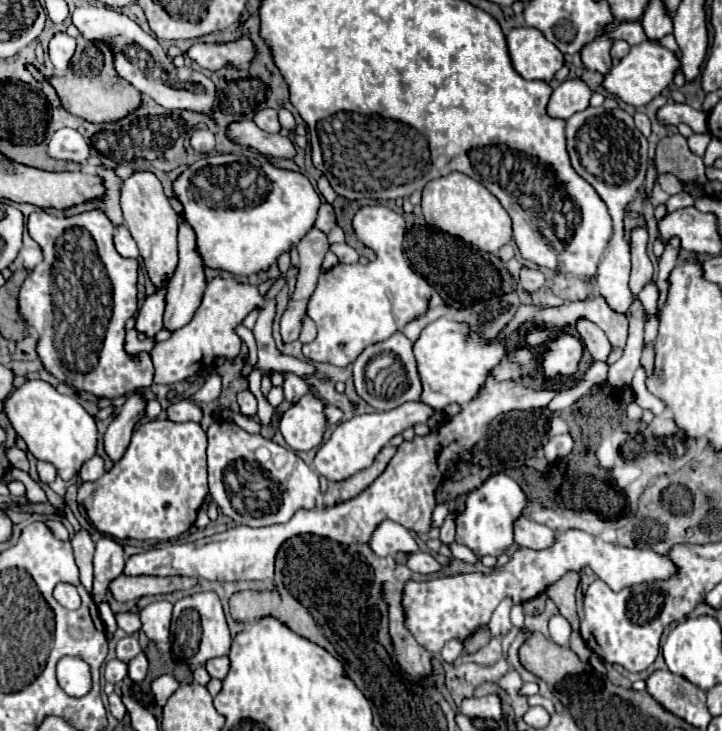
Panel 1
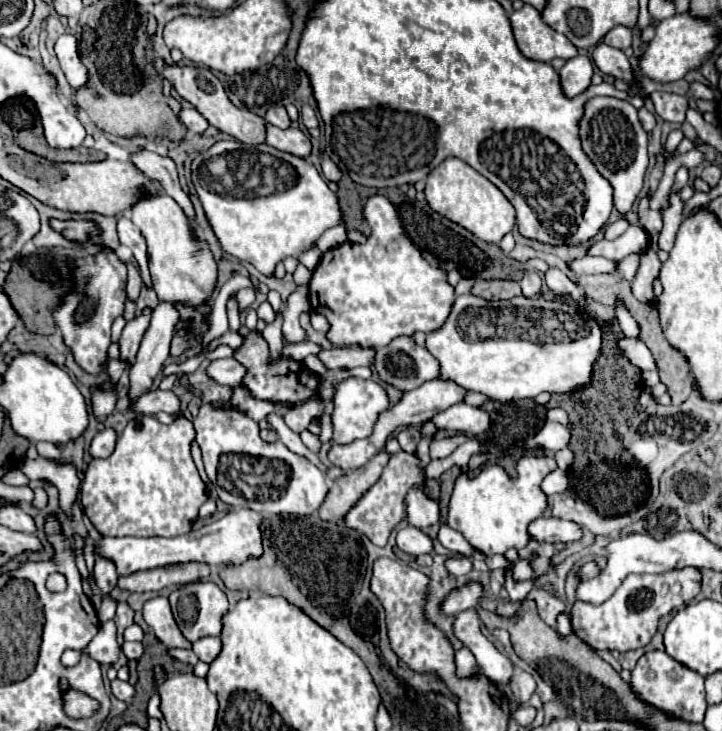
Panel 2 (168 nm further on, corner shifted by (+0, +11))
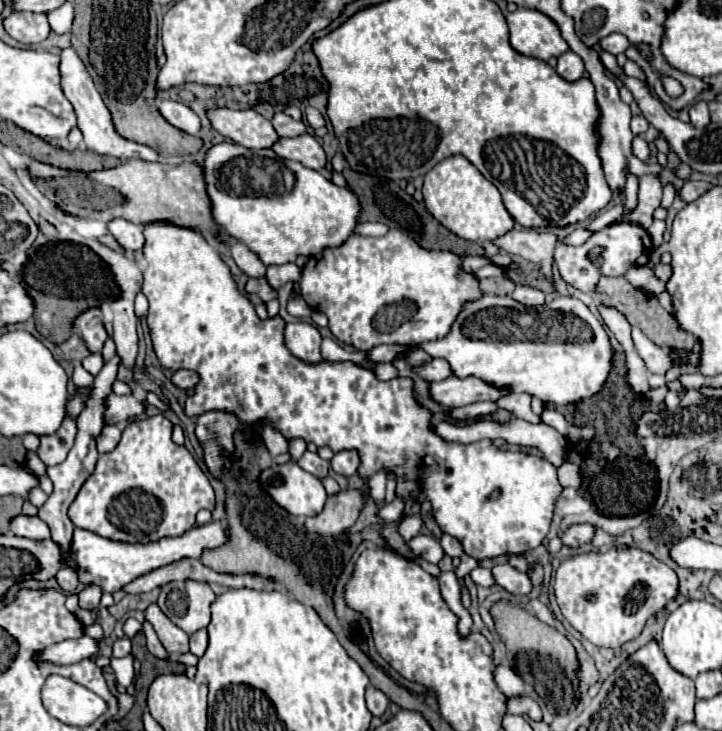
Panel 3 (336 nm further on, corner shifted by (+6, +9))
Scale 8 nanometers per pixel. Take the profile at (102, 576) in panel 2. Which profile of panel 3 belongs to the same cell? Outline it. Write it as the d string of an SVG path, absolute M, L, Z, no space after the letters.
M85 586L81 592L79 592L79 606L81 608L95 608L99 606L99 600L101 600L101 588L99 586Z

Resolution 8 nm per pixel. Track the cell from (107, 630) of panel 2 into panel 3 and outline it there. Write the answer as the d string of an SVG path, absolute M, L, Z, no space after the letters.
M83 636L77 640L63 640L59 644L53 644L41 652L43 660L49 660L53 664L75 664L85 658L93 658L99 652L99 642Z

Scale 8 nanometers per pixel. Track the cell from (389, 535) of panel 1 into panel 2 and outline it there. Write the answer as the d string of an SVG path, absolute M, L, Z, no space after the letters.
M405 526L403 530L399 530L397 546L403 552L413 554L413 556L421 556L421 554L431 554L433 552L431 536L427 536L425 532L421 532L419 528L413 528L413 526Z

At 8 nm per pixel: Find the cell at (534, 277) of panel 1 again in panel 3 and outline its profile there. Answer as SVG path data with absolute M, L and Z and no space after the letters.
M517 286L513 292L513 298L523 306L539 306L545 302L545 294L531 286Z

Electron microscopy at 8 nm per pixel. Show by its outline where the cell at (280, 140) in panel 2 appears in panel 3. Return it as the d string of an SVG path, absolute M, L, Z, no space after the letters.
M301 134L297 138L279 138L271 150L285 160L295 160L313 170L321 170L327 164L321 144L309 134Z

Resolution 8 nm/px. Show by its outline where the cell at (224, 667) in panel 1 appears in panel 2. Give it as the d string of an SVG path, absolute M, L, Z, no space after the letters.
M205 636L199 638L197 642L193 642L193 652L199 656L199 660L211 664L211 660L215 660L215 656L219 654L221 648L221 640L217 636Z

